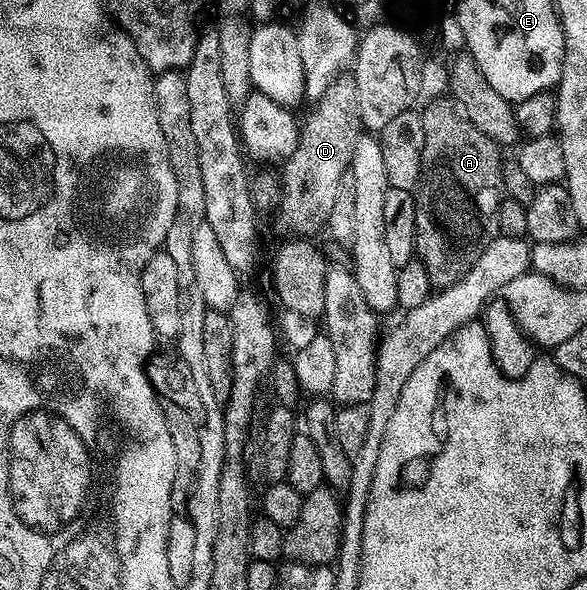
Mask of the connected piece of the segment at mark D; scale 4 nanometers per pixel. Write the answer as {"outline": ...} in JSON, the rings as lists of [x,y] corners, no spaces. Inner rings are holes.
{"outline":[[[347,75],[337,76],[326,94],[315,101],[316,110],[308,121],[303,121],[300,141],[294,154],[290,154],[290,158],[282,164],[284,172],[278,189],[280,220],[296,238],[315,237],[315,232],[327,225],[330,210],[334,210],[334,198],[338,198],[340,185],[345,183],[346,173],[351,166],[354,146],[362,135],[356,81]]]}

